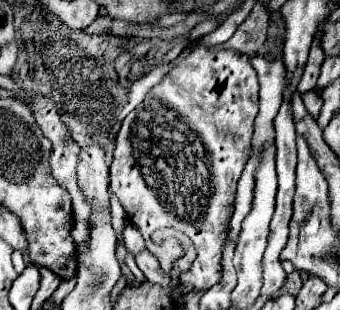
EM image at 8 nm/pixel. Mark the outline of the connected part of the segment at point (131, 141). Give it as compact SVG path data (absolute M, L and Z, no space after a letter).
M194 47L194 51L190 51L178 65L170 67L168 73L162 77L162 81L158 85L154 85L148 95L144 97L144 101L126 115L126 119L122 121L122 127L118 131L118 137L116 137L116 151L114 151L114 161L110 165L110 189L118 195L120 203L124 205L126 213L128 213L128 219L130 223L134 223L144 241L150 239L150 233L154 233L156 229L162 229L162 227L174 227L182 233L186 233L196 251L198 251L198 257L204 257L200 261L200 277L202 277L202 285L204 289L208 289L208 285L216 285L220 281L220 259L222 259L222 251L224 251L224 243L228 239L228 223L230 223L230 217L232 217L232 211L234 211L234 199L236 199L236 183L244 171L244 165L250 157L250 151L252 151L252 133L254 133L254 119L258 115L258 77L256 77L256 71L254 67L250 65L250 59L248 55L244 53L238 53L234 49L210 49L210 47Z

